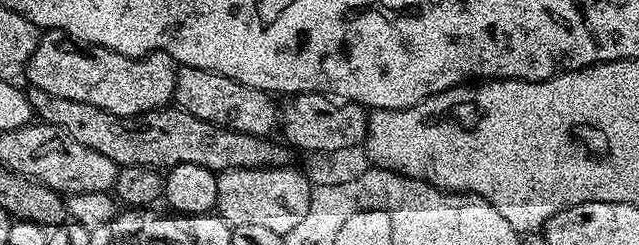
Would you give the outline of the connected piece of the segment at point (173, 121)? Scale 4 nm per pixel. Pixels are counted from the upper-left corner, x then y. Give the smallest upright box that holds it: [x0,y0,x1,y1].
[27,88,289,172]

